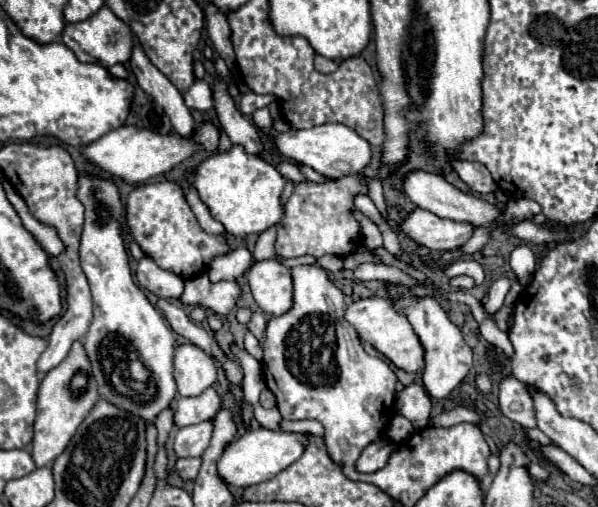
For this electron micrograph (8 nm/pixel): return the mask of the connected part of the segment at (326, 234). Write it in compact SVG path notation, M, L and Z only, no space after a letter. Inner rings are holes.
M362 174L358 176L344 176L340 180L314 184L314 182L300 182L294 186L292 196L284 204L284 218L278 224L278 238L276 238L276 254L282 258L296 258L310 254L320 258L324 254L348 256L356 250L360 242L360 226L350 214L354 202L354 194L366 194L366 186L360 182Z

